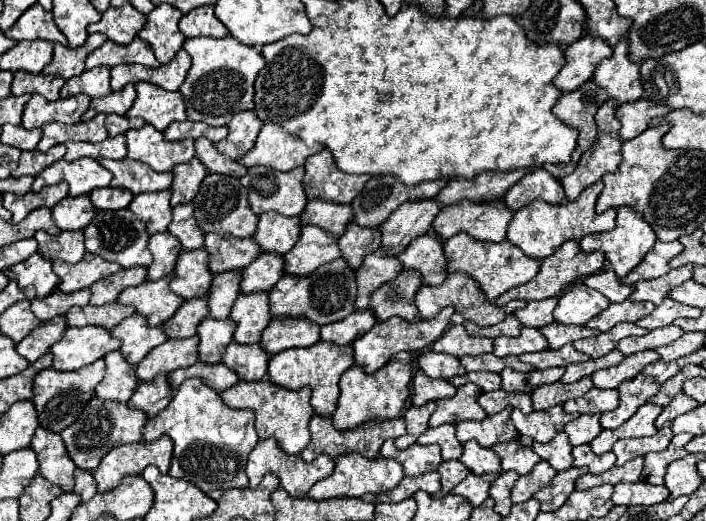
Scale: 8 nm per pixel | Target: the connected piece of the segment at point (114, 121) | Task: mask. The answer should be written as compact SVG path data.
M109 114L105 124L107 124L109 136L119 136L119 134L125 134L127 130L131 130L131 128L145 126L145 120L141 120L141 118L127 118L127 116L119 116L119 114Z

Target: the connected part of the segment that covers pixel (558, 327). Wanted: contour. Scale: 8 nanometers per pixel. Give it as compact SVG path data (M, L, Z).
M559 322L543 326L539 328L539 332L547 338L549 348L561 348L567 342L575 342L575 340L597 334L593 328L587 328L587 326L569 326L569 324L559 324Z

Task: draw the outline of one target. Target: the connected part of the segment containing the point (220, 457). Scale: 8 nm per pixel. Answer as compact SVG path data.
M189 378L175 390L169 406L147 420L147 424L143 426L143 440L153 442L159 436L167 434L175 444L169 474L189 480L203 492L245 488L249 484L245 462L249 452L259 442L253 422L255 414L251 410L229 408L221 400L219 392L209 388L205 380Z

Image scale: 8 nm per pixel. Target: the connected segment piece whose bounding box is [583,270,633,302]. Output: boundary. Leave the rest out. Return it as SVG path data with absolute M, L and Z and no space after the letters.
M605 270L605 272L599 272L599 274L591 274L583 282L589 288L601 292L609 302L623 302L633 292L633 286L621 284L619 278L617 278L617 274L613 270Z

